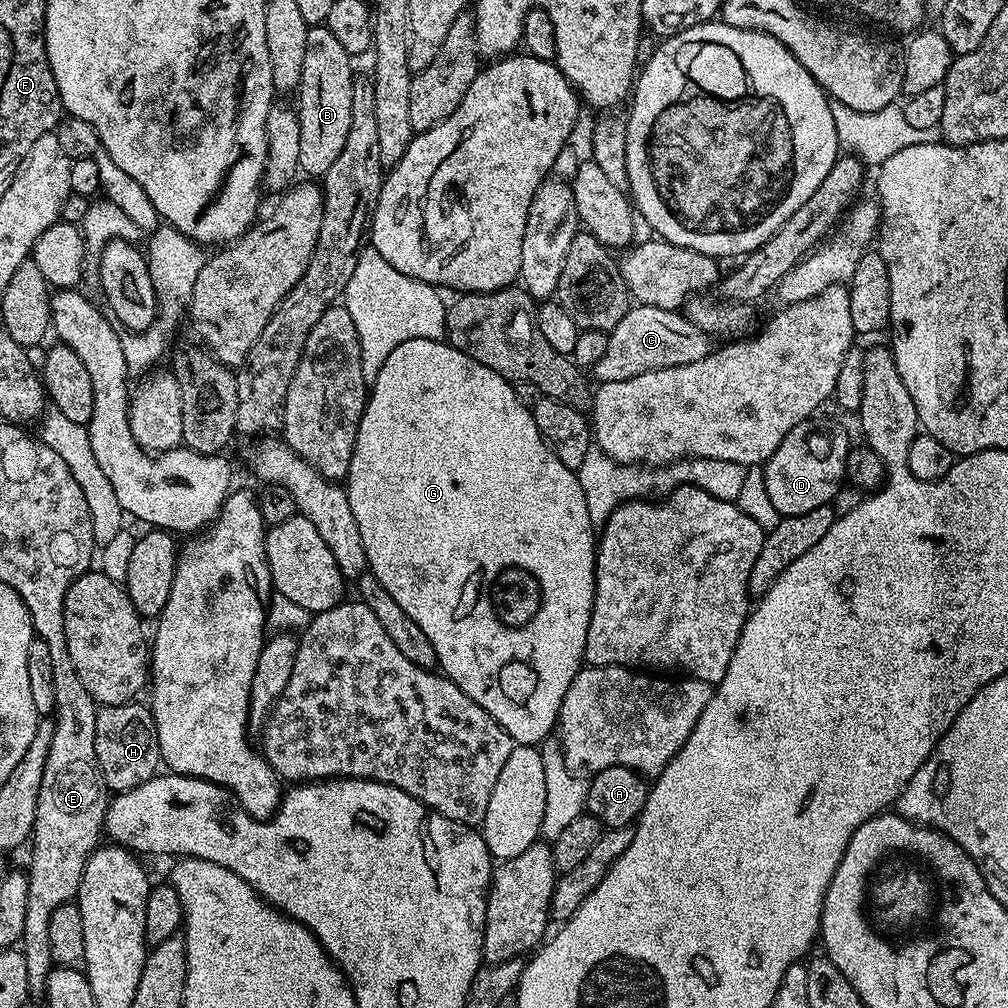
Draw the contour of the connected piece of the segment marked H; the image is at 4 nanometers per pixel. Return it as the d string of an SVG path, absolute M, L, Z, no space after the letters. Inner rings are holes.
M140 702L105 704L97 707L94 750L100 763L100 772L104 776L104 783L113 793L140 788L142 782L157 775L162 764L151 707L144 705L143 708Z

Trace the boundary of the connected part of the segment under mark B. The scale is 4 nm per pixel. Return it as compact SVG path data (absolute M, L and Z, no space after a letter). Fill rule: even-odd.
M327 26L309 27L306 34L306 62L298 89L298 162L300 172L308 175L305 177L323 178L326 170L334 166L338 154L342 154L342 146L350 130L350 98L354 79L352 64L353 57L342 50L338 38L330 34Z

